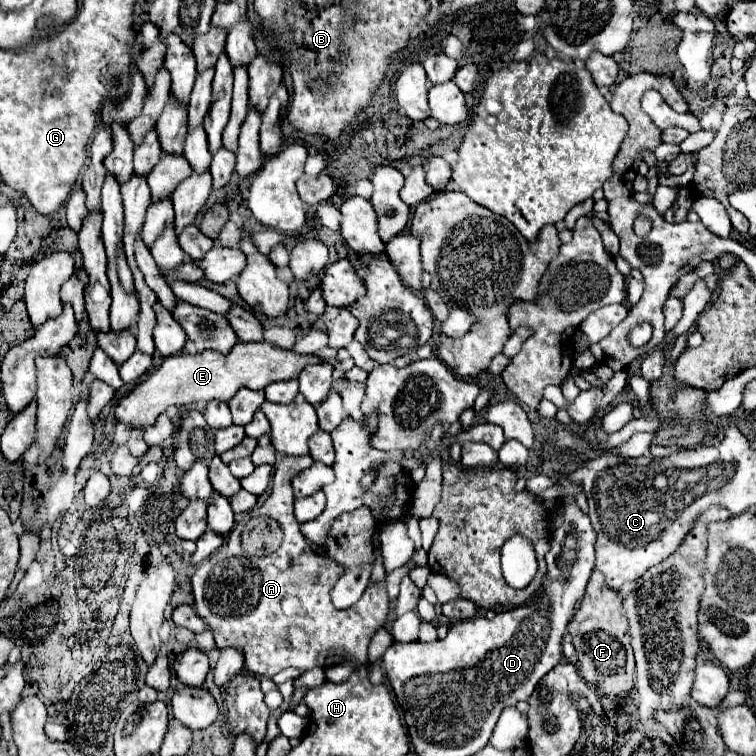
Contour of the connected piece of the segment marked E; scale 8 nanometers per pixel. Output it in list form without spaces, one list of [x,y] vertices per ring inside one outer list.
[[[238,341],[226,355],[216,351],[204,351],[196,355],[178,353],[166,357],[160,369],[156,369],[148,379],[138,383],[116,407],[116,421],[130,427],[148,427],[152,421],[166,411],[166,407],[208,403],[212,399],[230,401],[240,387],[264,389],[274,381],[296,379],[300,371],[310,363],[322,363],[322,357],[300,355],[292,349],[280,349],[270,343],[242,343]]]

